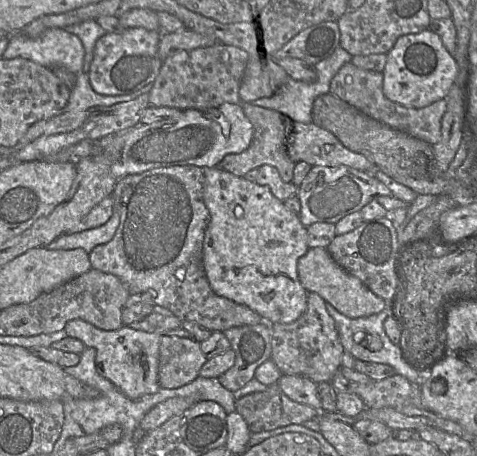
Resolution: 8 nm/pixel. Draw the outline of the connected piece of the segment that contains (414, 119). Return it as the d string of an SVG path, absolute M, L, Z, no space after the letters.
M348 62L332 79L329 92L372 119L423 140L431 146L437 144L441 139L442 118L447 109L446 100L441 99L424 108L408 108L395 103L383 93L382 72L360 69L352 62Z

